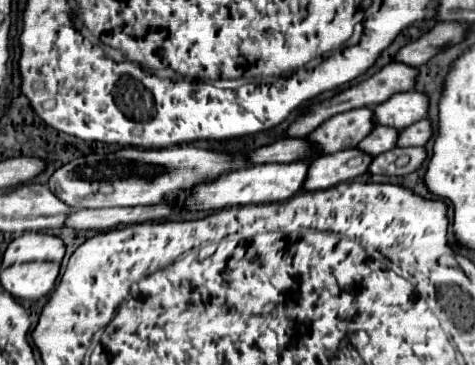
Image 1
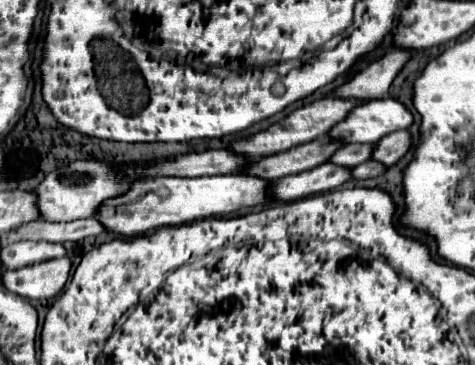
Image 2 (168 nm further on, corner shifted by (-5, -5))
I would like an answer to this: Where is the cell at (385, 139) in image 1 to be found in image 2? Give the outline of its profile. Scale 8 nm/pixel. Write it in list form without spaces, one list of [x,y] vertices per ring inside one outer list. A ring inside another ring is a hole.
[[[344,144],[344,148],[340,148],[340,152],[336,152],[330,158],[330,162],[354,168],[370,158],[372,158],[372,144]]]

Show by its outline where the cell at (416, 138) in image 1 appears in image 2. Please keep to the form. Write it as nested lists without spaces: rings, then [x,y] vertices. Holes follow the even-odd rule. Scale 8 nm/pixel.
[[[400,130],[400,132],[392,132],[388,136],[384,136],[382,140],[378,140],[376,150],[372,154],[372,160],[378,160],[386,166],[396,164],[412,146],[412,134],[408,130]]]

